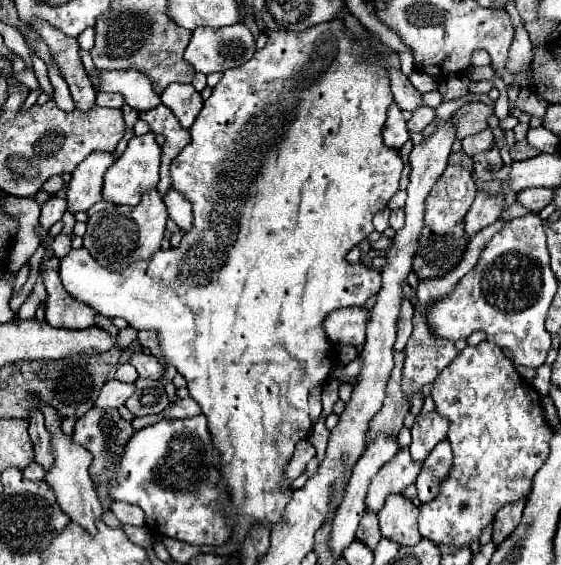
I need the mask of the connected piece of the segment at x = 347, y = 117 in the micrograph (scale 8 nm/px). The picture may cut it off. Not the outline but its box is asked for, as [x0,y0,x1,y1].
[60,19,402,549]

